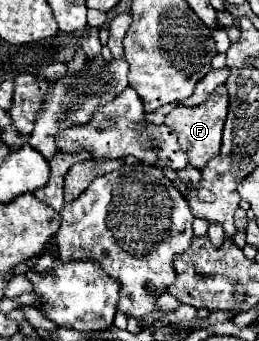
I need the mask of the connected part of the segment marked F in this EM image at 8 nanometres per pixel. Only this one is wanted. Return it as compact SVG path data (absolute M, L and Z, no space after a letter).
M220 85L220 87L216 87L216 91L212 91L208 101L204 101L196 107L176 105L166 115L164 125L172 127L178 133L178 143L188 153L190 165L194 165L196 169L202 169L208 163L208 159L212 159L220 153L220 141L222 141L226 113L228 113L228 91L226 91L226 85Z

